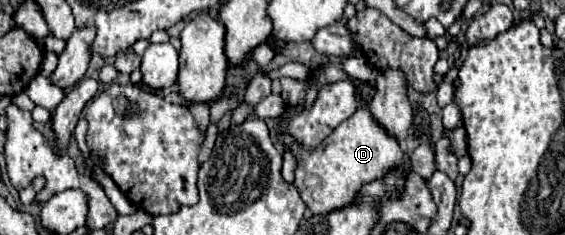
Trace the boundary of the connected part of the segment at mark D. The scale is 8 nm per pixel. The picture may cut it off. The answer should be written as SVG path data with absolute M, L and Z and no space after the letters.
M368 106L360 108L354 116L342 122L316 150L300 150L292 144L298 156L296 188L300 198L314 214L330 214L356 202L360 188L368 182L384 178L390 170L406 164L406 154L400 150L396 138L386 134L372 118Z

